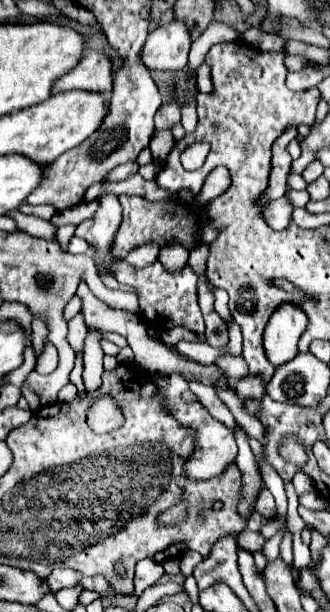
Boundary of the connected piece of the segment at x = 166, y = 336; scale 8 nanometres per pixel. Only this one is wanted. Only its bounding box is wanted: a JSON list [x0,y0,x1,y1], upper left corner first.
[161,327,197,345]

